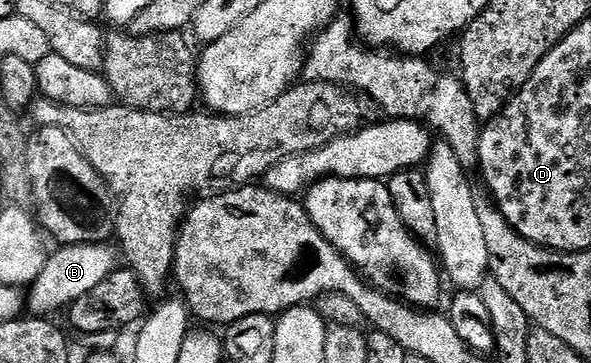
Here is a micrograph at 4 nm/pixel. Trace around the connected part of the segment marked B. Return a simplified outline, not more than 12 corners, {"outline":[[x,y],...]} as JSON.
{"outline":[[111,244],[60,245],[26,293],[56,315],[118,268]]}

